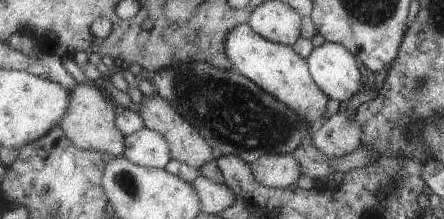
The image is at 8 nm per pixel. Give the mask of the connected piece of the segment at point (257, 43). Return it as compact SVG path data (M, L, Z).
M249 23L230 31L230 35L226 37L226 55L230 57L230 63L235 70L260 85L264 91L269 91L270 95L274 95L294 111L298 111L302 117L306 117L310 127L307 141L312 141L313 132L327 120L324 114L329 96L314 81L308 61L298 55L293 47L264 39Z

